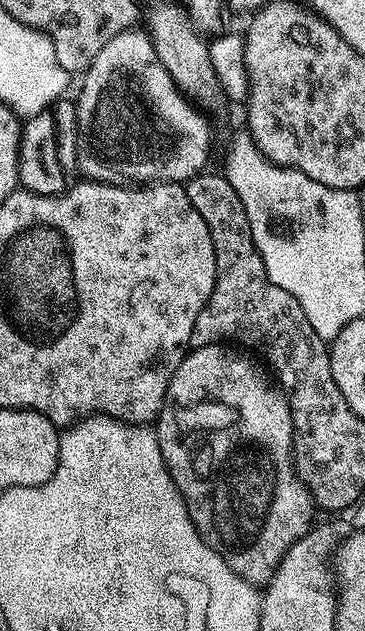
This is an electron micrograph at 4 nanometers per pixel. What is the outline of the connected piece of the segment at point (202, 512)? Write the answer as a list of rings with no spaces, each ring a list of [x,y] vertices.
[[[224,343],[198,345],[185,353],[178,371],[174,371],[174,375],[170,379],[170,387],[164,396],[164,406],[154,422],[154,428],[158,439],[158,451],[162,451],[166,471],[170,471],[170,479],[174,479],[174,487],[178,487],[178,491],[186,503],[188,514],[198,535],[202,535],[202,539],[207,545],[214,551],[218,551],[218,555],[222,555],[222,559],[230,567],[230,571],[234,571],[234,575],[246,579],[254,586],[264,587],[271,582],[272,576],[280,566],[280,561],[286,555],[286,551],[290,551],[292,544],[298,539],[302,539],[308,534],[308,530],[313,528],[312,509],[314,510],[314,502],[311,493],[308,492],[307,487],[301,483],[299,475],[296,474],[296,466],[292,463],[292,412],[288,406],[288,399],[273,384],[269,374],[263,368],[260,370],[251,361],[251,359],[253,360],[251,356],[248,358],[243,355],[248,356],[239,348],[229,347]]]

